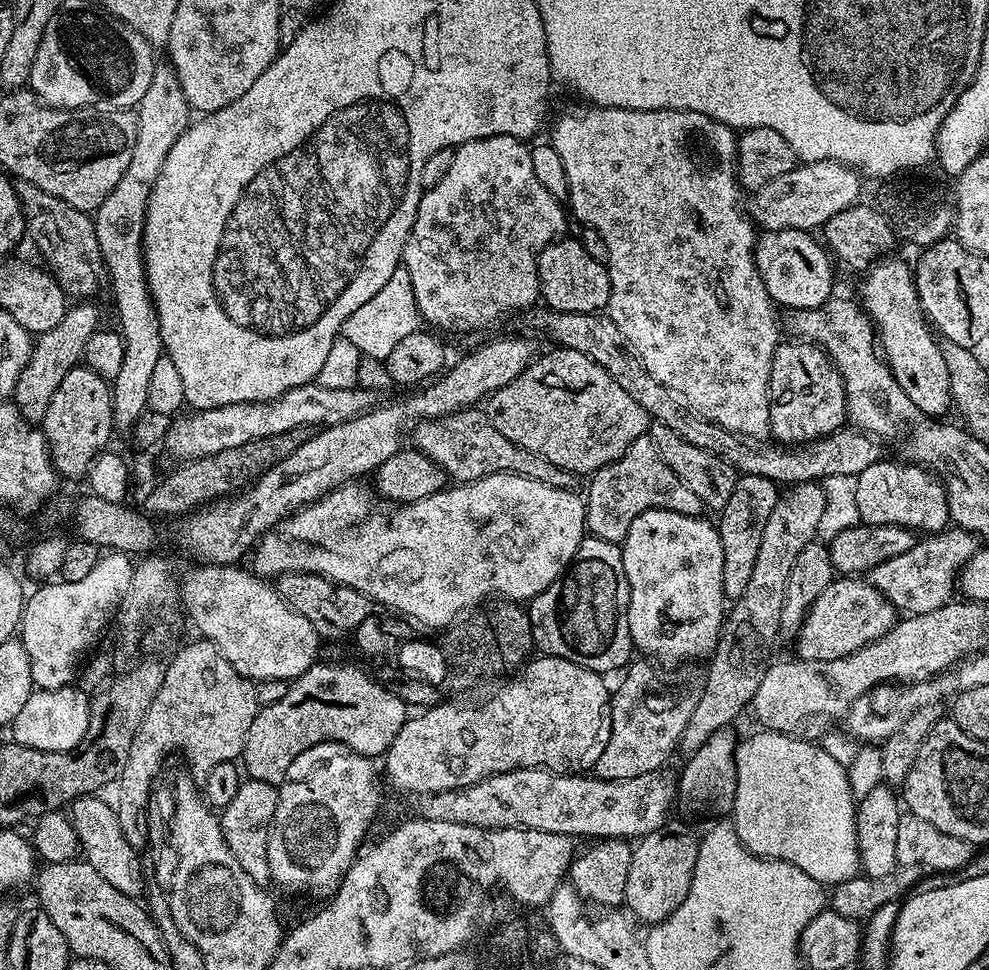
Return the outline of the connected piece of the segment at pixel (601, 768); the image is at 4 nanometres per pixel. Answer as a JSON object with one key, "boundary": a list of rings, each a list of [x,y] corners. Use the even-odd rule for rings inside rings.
{"boundary":[[[640,658],[627,665],[620,685],[615,685],[610,696],[610,723],[608,725],[608,741],[606,750],[602,750],[602,758],[598,758],[594,772],[601,780],[621,780],[622,778],[638,778],[642,774],[661,771],[664,764],[675,753],[680,745],[682,734],[686,730],[686,722],[690,722],[690,714],[694,714],[696,696],[693,693],[676,692],[668,688],[664,680],[660,680],[660,672],[655,663]]]}

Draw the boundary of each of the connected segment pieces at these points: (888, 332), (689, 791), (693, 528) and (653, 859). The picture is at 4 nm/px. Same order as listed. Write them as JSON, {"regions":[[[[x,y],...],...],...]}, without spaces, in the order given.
{"regions":[[[[881,258],[863,273],[864,285],[860,288],[859,299],[868,313],[868,319],[878,326],[878,344],[883,359],[898,386],[906,390],[906,398],[910,398],[910,402],[914,402],[914,406],[918,406],[918,410],[929,418],[947,417],[944,415],[948,408],[950,412],[953,407],[952,379],[950,370],[946,370],[944,349],[933,329],[924,321],[913,269],[904,260],[892,259]]],[[[720,729],[707,739],[699,747],[698,751],[689,755],[689,760],[682,772],[679,773],[677,779],[677,807],[688,814],[704,814],[706,816],[716,816],[712,818],[720,818],[729,815],[732,811],[734,794],[737,790],[736,778],[736,745],[738,736],[732,732],[733,729]]],[[[651,508],[634,522],[622,541],[620,557],[628,583],[628,625],[633,649],[653,661],[680,664],[683,660],[711,657],[726,619],[726,597],[722,586],[722,542],[715,523],[703,515],[687,516],[674,510]]],[[[665,826],[648,836],[639,837],[630,858],[630,874],[626,874],[624,899],[627,911],[637,921],[645,920],[645,925],[655,926],[678,910],[678,906],[682,906],[682,898],[690,894],[690,882],[694,878],[694,862],[698,862],[699,849],[697,833],[687,832],[684,828]]]]}

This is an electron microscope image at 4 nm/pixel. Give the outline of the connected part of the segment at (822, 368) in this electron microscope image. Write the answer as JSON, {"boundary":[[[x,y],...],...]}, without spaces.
{"boundary":[[[803,338],[791,339],[777,344],[770,362],[768,383],[770,436],[785,446],[808,444],[829,436],[846,424],[844,379],[838,374],[835,364],[820,345]]]}

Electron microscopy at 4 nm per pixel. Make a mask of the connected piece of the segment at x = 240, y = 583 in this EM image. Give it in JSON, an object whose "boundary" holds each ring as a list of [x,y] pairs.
{"boundary":[[[209,564],[196,566],[179,581],[182,608],[188,611],[192,624],[203,639],[209,640],[246,679],[259,682],[262,680],[287,680],[289,682],[301,676],[310,665],[317,663],[316,651],[322,645],[321,633],[302,614],[298,614],[284,599],[276,593],[275,587],[267,579],[259,578],[251,571],[243,572],[240,566],[231,564]]]}

